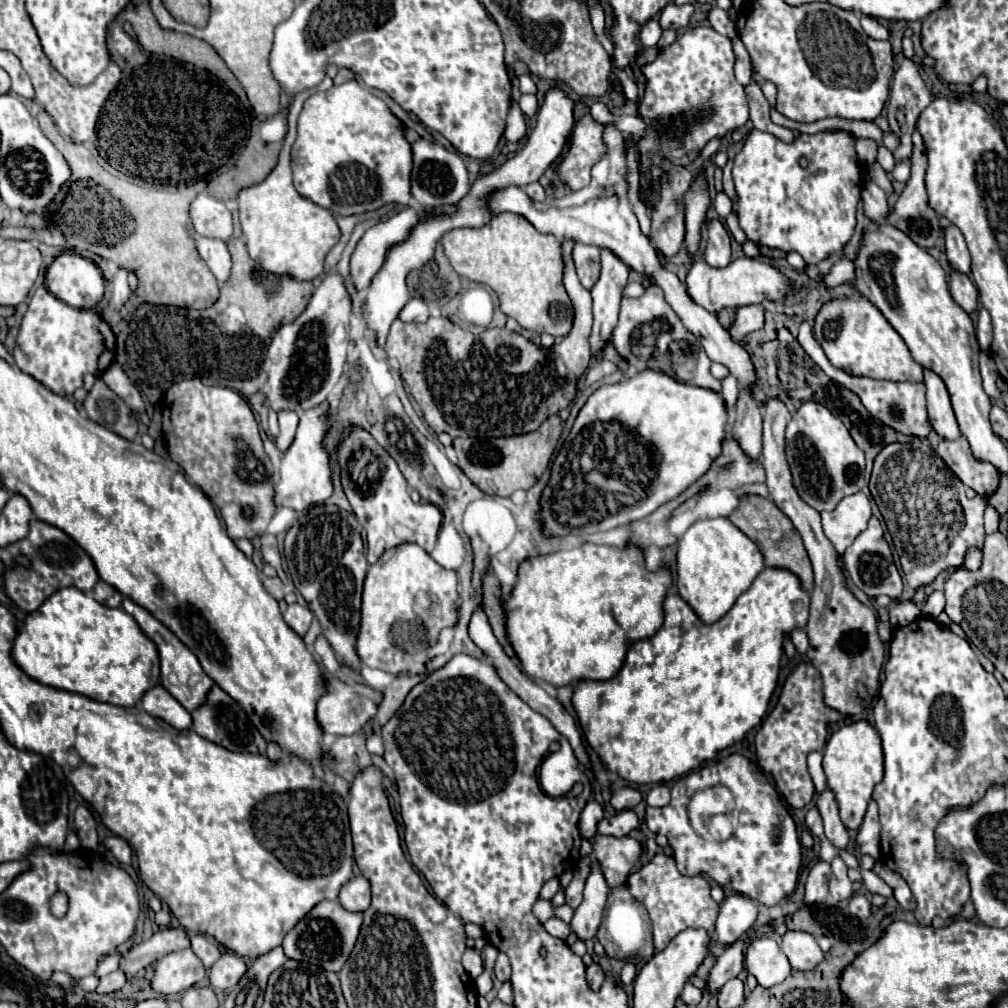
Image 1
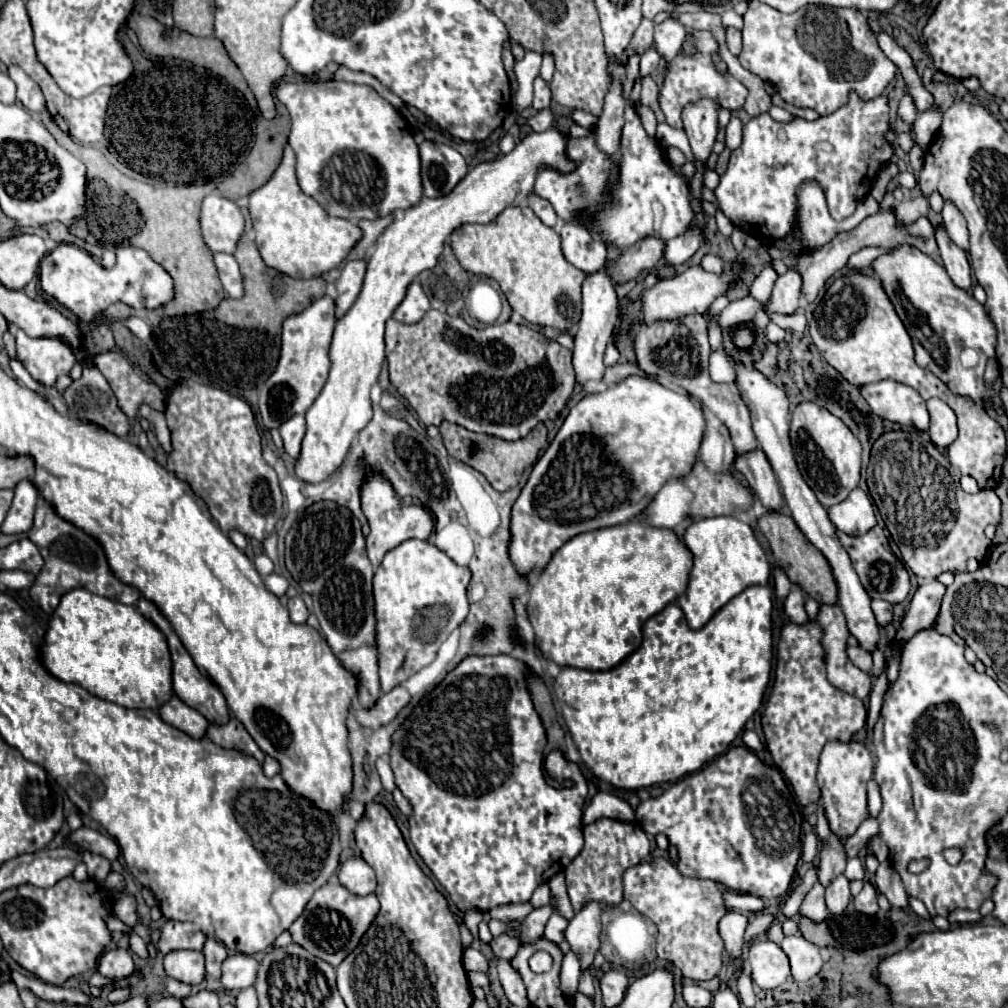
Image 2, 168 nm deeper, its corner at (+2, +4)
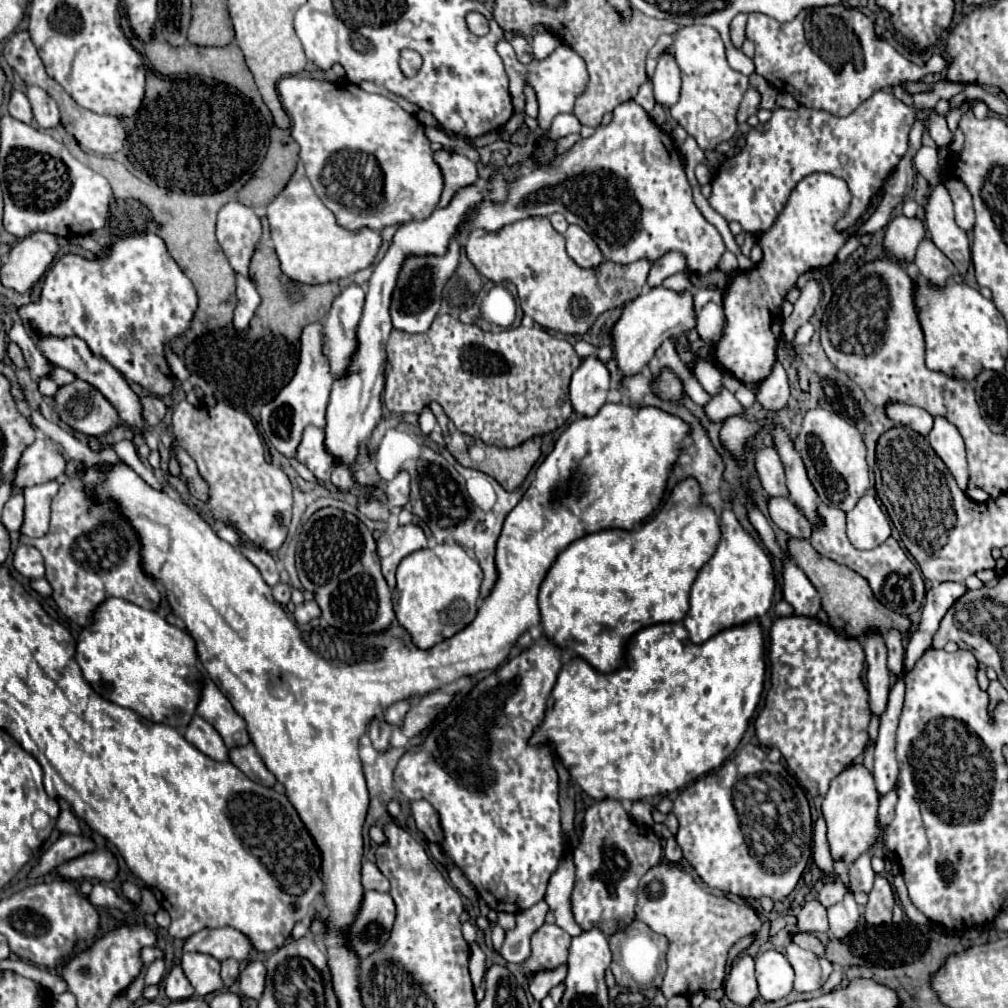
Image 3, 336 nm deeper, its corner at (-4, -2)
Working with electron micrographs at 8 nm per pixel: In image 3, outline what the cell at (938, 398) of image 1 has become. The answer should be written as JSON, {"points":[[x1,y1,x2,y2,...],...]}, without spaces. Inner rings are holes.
{"points":[[935,417,935,425,931,433,927,435,927,439,931,447,935,449,935,453,943,459,943,463,951,471,951,475,955,477,959,489,967,491,969,469,967,469,967,459,965,459,965,443,957,427,943,417]]}

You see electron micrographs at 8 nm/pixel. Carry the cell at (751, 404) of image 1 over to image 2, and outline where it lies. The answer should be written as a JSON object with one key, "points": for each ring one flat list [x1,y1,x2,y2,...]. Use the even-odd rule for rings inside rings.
{"points":[[751,449,747,453,737,455,733,467,747,479,749,487,757,493,757,499,763,503,765,509,773,509,773,511,781,509,783,503,781,487,775,479,773,467,767,461,763,449]]}

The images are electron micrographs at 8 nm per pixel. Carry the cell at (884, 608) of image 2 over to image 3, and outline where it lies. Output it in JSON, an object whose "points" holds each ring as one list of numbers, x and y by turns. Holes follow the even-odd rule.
{"points":[[891,629,885,635,885,645,887,645,887,667,889,667,889,671,893,675,901,675,905,651,903,651,902,635,899,635,899,631]]}

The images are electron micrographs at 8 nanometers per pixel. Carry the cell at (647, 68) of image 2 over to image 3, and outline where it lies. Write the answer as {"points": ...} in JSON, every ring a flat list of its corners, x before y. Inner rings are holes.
{"points":[[647,81,647,83,643,83,643,85,641,85,641,89,639,89,637,97,635,97,635,103,639,103,647,113,651,113,651,111,653,111,653,107,655,107,655,97,653,97,651,81]]}

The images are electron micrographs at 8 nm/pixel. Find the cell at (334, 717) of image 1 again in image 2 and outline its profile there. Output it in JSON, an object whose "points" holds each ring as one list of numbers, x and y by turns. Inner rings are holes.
{"points":[[395,687,389,693,381,693,373,707,369,709,351,709,351,717,369,729,377,729,397,717,397,713,407,705,409,693,403,687]]}

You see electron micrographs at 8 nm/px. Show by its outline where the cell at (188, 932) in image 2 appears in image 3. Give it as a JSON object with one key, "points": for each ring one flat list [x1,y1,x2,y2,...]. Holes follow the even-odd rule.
{"points":[[233,927,223,929,203,929,187,939,185,951,199,951,213,955,215,959,237,959,245,961,253,949,251,941]]}

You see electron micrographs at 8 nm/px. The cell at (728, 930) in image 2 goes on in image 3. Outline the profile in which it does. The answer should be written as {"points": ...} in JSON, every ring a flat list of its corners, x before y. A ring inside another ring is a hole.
{"points":[[743,953,743,957,733,965,727,981,725,995,739,1007,749,1007,757,997,757,981,755,981,755,961]]}

